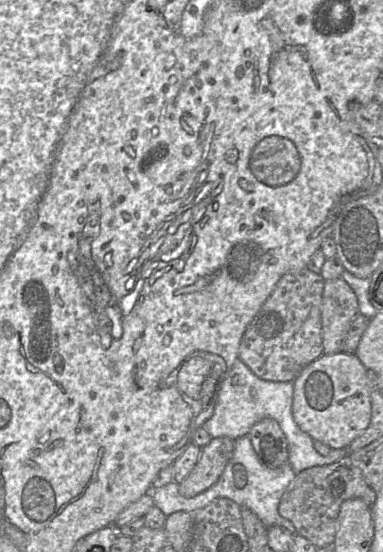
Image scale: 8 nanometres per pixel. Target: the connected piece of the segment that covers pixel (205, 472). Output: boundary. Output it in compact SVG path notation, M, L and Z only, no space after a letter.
M229 437L212 438L201 449L201 455L189 475L179 484L183 497L194 497L213 486L230 461L235 440Z

